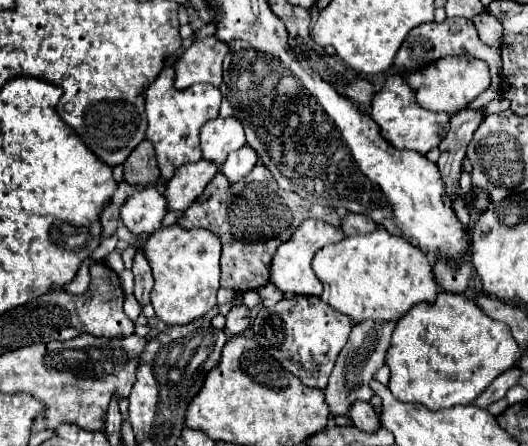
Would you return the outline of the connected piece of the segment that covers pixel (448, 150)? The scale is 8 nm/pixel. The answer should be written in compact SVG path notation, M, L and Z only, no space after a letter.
M461 110L461 112L453 114L449 132L443 138L443 142L439 144L441 156L437 160L437 166L439 166L439 174L443 178L443 184L447 188L447 194L451 196L451 200L457 198L455 188L461 178L461 162L465 158L473 132L479 128L481 120L483 120L481 110Z

